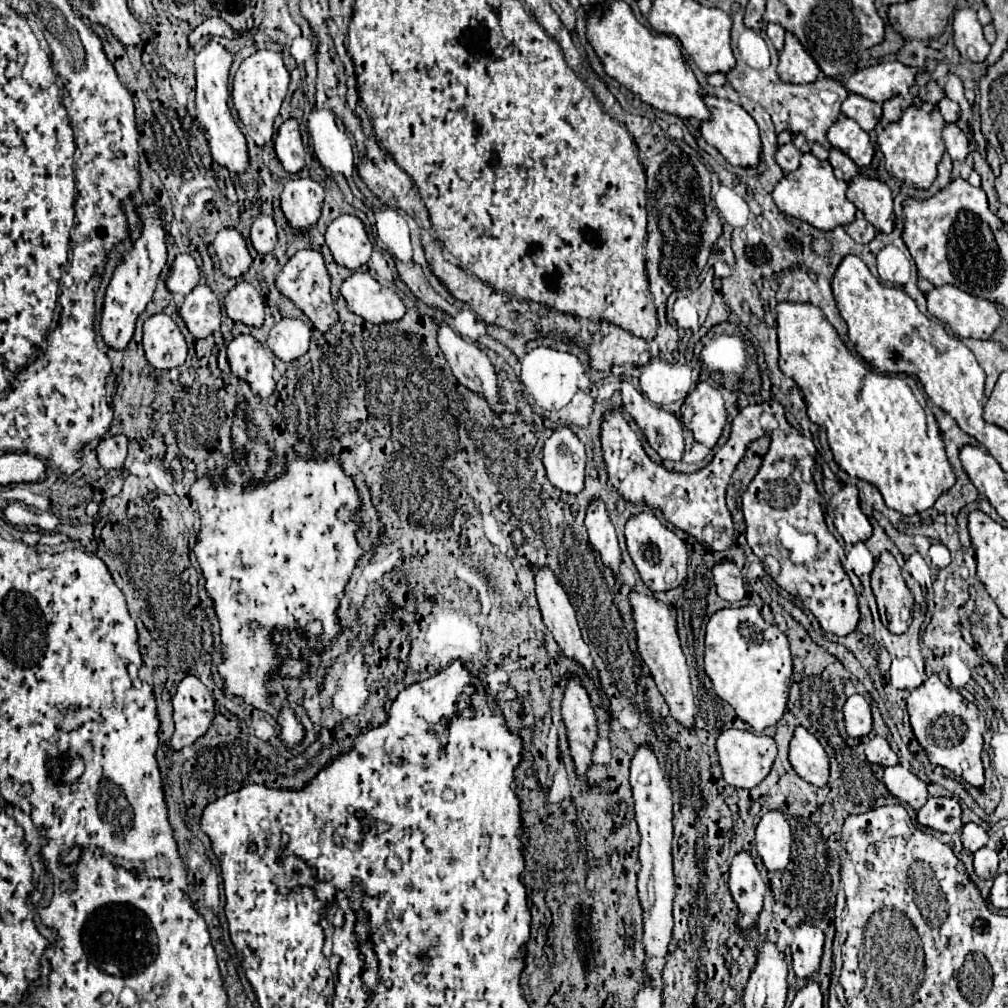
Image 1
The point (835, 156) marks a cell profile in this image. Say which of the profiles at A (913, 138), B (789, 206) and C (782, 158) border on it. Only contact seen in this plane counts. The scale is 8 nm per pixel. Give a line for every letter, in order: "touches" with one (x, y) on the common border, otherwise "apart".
A: apart
B: touches (833, 172)
C: apart

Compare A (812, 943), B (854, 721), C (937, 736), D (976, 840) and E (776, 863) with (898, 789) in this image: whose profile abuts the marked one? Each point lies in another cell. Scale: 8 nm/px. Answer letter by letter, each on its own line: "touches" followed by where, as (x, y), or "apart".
A: apart
B: apart
C: apart
D: apart
E: apart

